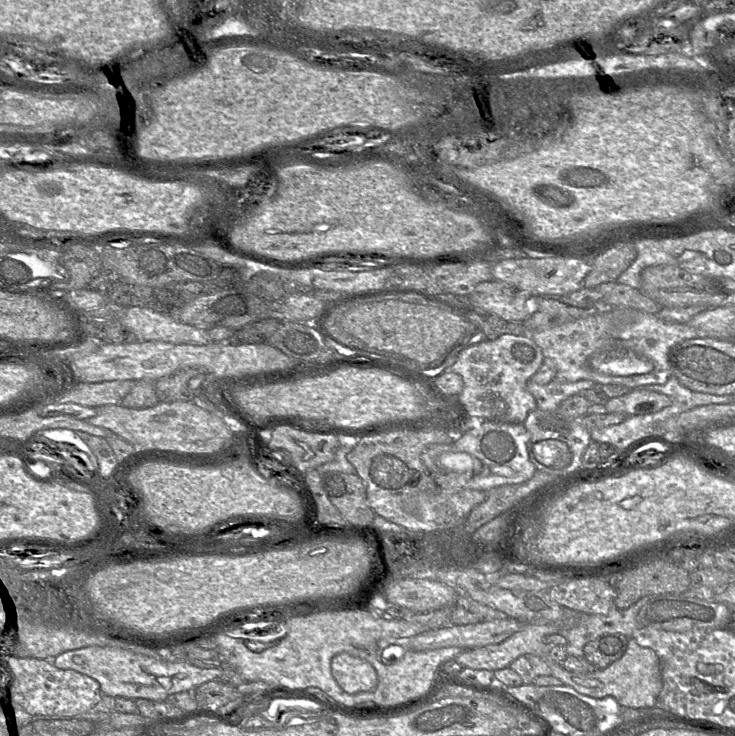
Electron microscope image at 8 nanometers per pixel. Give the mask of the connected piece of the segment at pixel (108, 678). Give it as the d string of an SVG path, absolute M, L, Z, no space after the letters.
M89 646L59 654L54 665L63 670L74 670L96 680L102 694L110 697L139 698L165 701L174 693L194 691L199 685L220 679L221 667L199 668L186 661L154 659L130 650L115 647Z

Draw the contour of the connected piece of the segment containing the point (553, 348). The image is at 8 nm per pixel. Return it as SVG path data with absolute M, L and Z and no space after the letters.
M613 308L609 312L597 313L584 318L579 318L574 321L565 322L559 326L542 331L533 331L531 333L532 340L540 347L543 356L546 359L551 359L556 366L556 379L565 380L567 382L576 382L579 380L590 380L596 384L622 384L630 388L637 388L639 386L649 384L664 384L671 377L669 353L676 344L699 337L699 332L686 323L668 323L659 319L656 315L649 314L643 311L630 308Z

